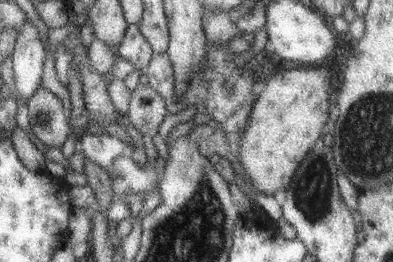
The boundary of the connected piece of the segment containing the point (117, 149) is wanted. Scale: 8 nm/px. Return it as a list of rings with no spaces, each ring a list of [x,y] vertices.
[[[82,134],[80,141],[84,157],[88,157],[89,161],[98,163],[105,169],[121,156],[126,147],[130,147],[131,152],[134,149],[134,144],[127,145],[120,138],[111,136],[111,134]]]

